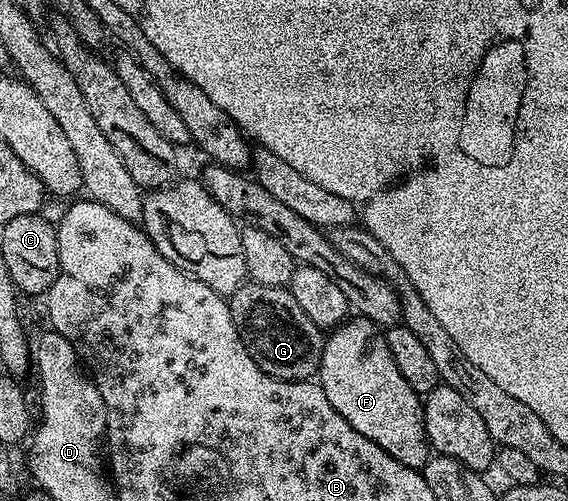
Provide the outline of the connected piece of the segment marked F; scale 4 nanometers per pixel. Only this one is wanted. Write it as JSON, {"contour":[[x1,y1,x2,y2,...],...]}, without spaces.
{"contour":[[348,318,327,333,318,383,330,398,330,406,370,442,382,446,398,462,420,470,430,455,430,445,424,432,422,397,402,378,402,373,390,354,381,325,363,318]]}

